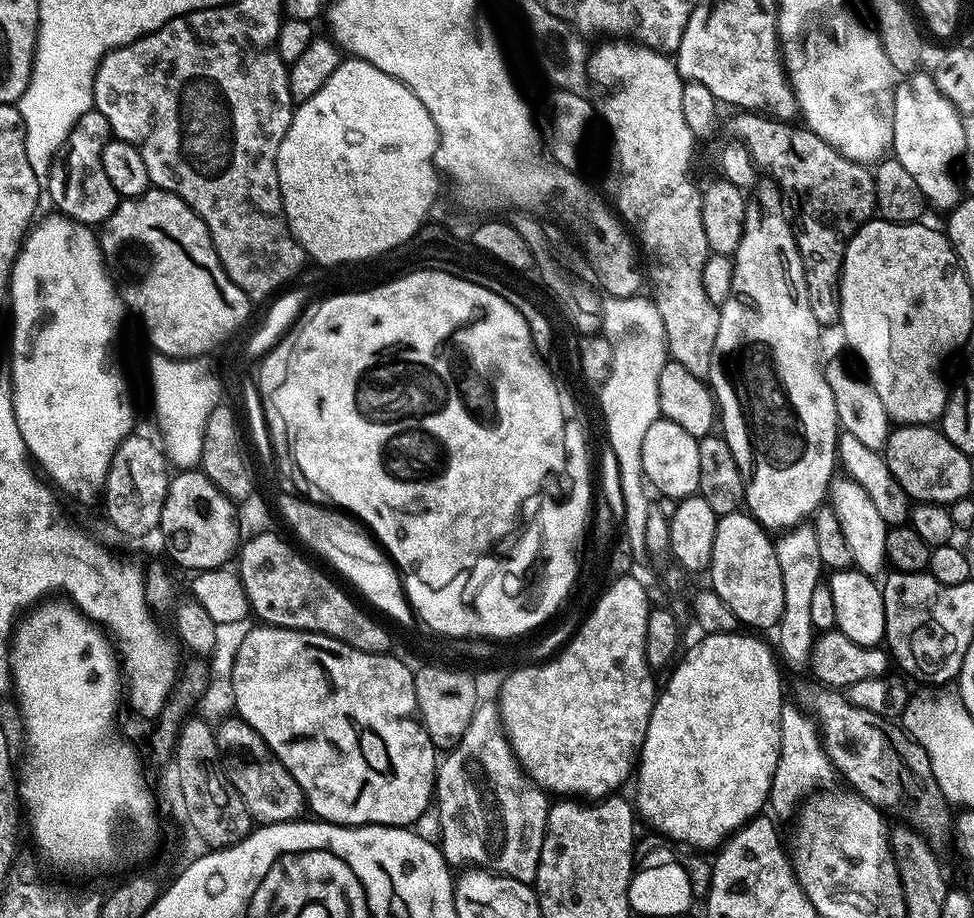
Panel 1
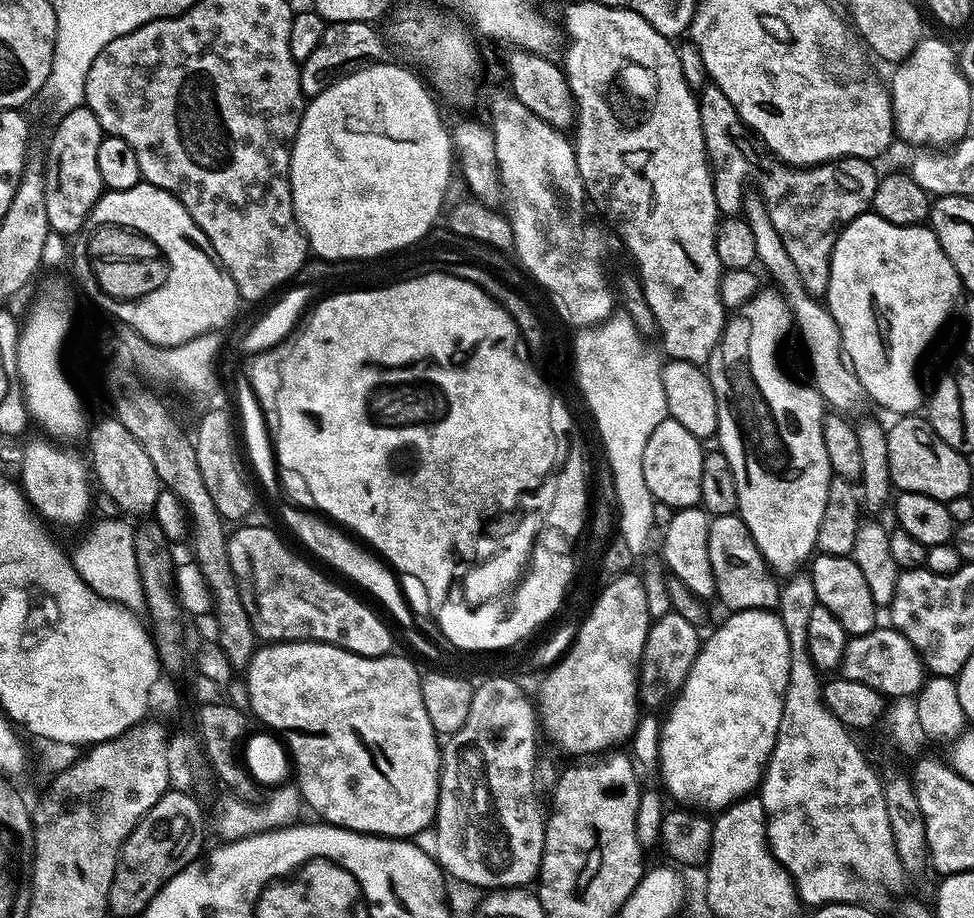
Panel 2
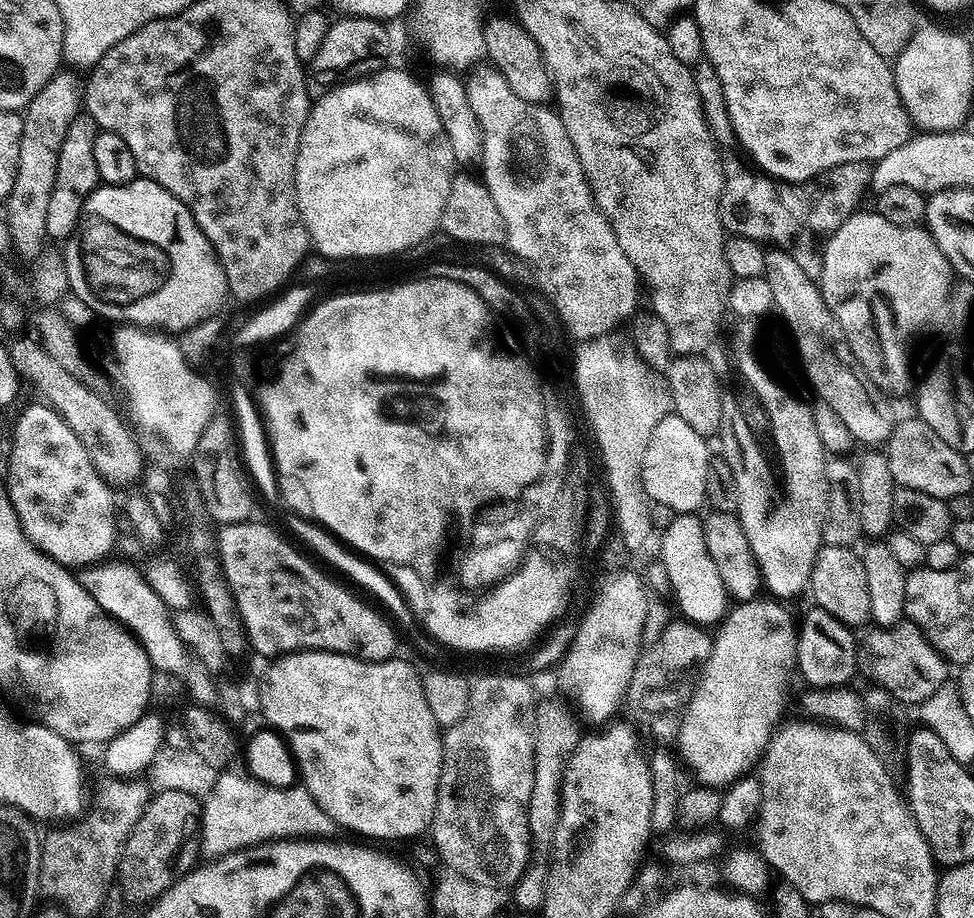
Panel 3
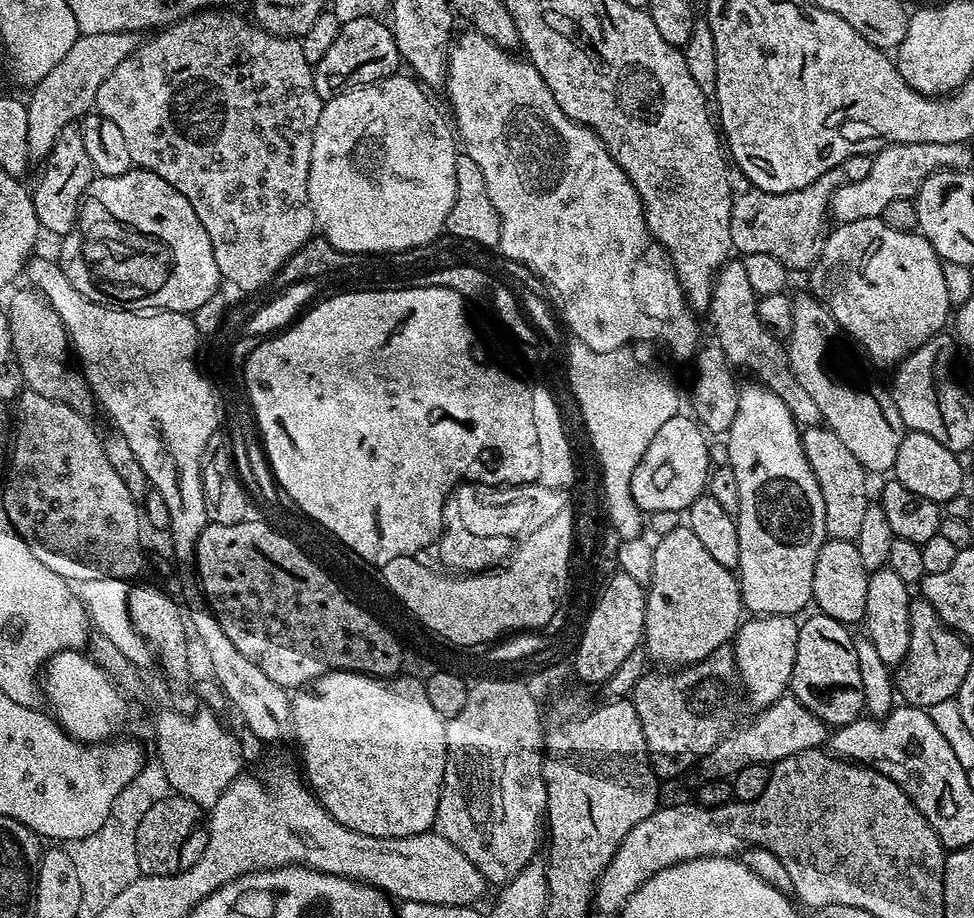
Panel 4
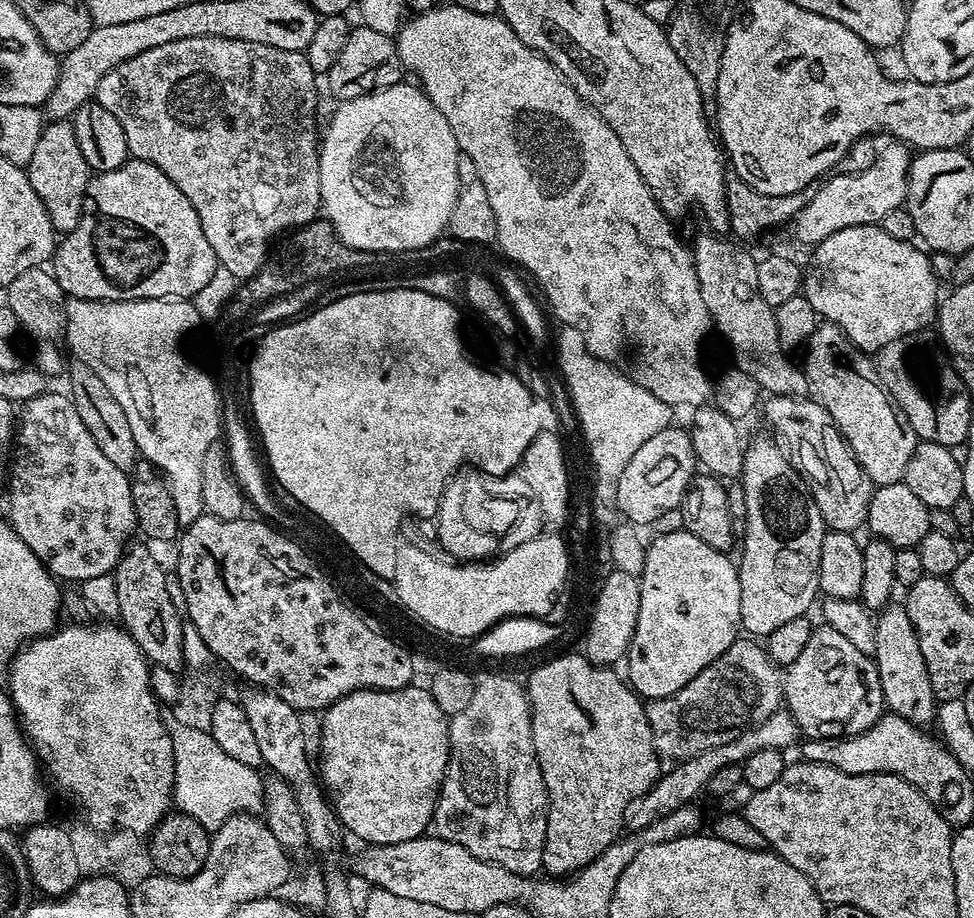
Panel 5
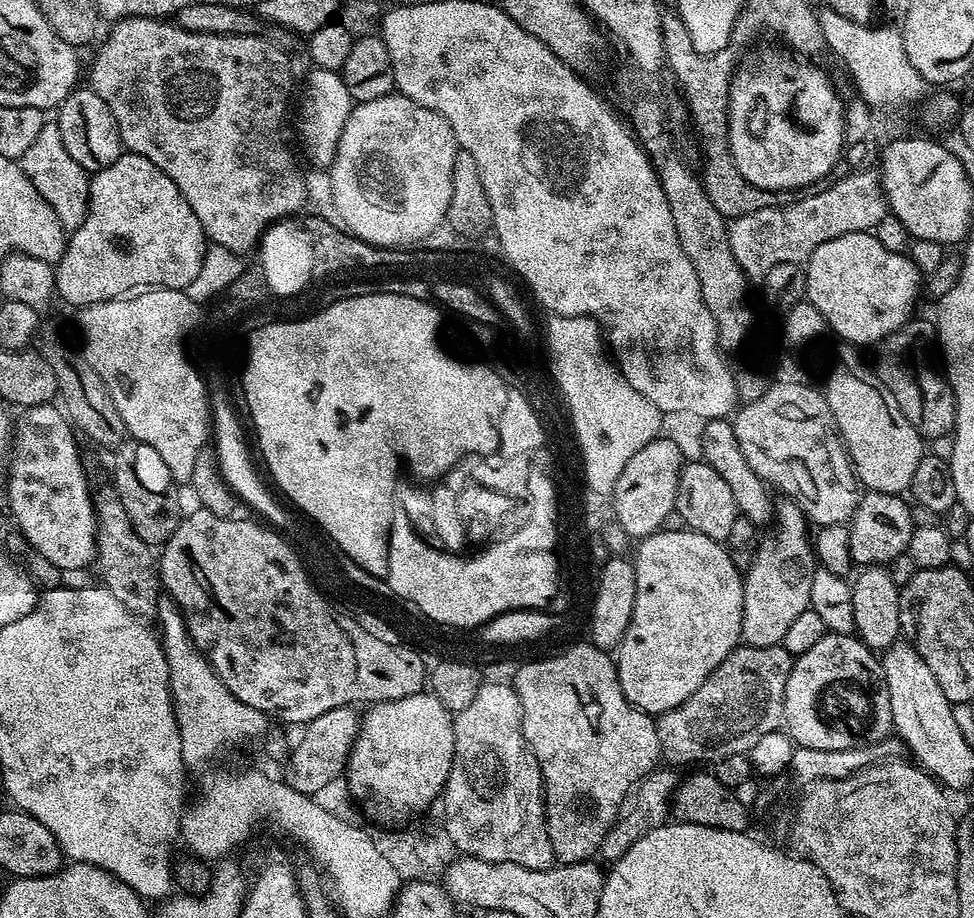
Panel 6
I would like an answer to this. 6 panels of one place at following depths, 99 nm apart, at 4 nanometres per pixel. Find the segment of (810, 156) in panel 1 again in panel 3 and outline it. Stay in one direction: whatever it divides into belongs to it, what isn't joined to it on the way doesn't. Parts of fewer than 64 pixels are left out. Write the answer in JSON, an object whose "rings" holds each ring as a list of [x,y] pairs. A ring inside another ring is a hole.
{"rings":[[[707,62],[695,65],[694,75],[708,129],[712,131],[712,137],[720,149],[724,171],[720,221],[725,233],[745,236],[781,252],[788,252],[790,258],[794,258],[794,262],[798,262],[798,266],[802,266],[808,276],[819,278],[828,239],[835,234],[838,226],[842,226],[842,222],[849,220],[861,207],[860,199],[864,191],[869,191],[872,183],[872,168],[867,163],[846,162],[815,176],[813,180],[803,180],[800,184],[786,184],[753,170],[731,152],[731,148],[737,147],[736,135],[726,110],[720,79],[716,77],[712,65]]]}

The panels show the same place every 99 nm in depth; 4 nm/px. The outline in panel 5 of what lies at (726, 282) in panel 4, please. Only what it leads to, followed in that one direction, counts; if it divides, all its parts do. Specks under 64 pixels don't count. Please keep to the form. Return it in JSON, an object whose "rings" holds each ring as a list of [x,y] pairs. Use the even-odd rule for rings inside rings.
{"rings":[[[711,230],[704,233],[690,244],[692,253],[692,265],[698,278],[698,290],[702,290],[702,302],[706,302],[706,310],[712,319],[712,328],[720,331],[722,339],[728,343],[732,351],[731,363],[757,383],[760,390],[772,396],[794,396],[809,391],[808,380],[804,376],[803,367],[798,366],[789,358],[778,342],[778,328],[776,326],[776,314],[771,306],[762,298],[756,283],[758,282],[758,260],[747,252],[747,247],[733,242],[731,239],[717,234]]]}

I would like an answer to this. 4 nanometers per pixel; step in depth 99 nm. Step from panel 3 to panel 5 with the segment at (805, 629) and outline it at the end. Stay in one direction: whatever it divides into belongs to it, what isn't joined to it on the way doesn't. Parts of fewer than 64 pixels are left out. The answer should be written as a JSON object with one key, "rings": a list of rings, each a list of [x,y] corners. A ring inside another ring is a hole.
{"rings":[[[827,626],[813,627],[810,642],[806,642],[802,654],[787,665],[782,676],[782,700],[787,712],[796,720],[797,729],[810,740],[839,740],[862,734],[862,730],[870,730],[870,726],[874,726],[874,722],[878,722],[878,718],[886,712],[875,659],[862,654],[862,650],[857,650],[847,638],[842,638],[838,630]]]}

